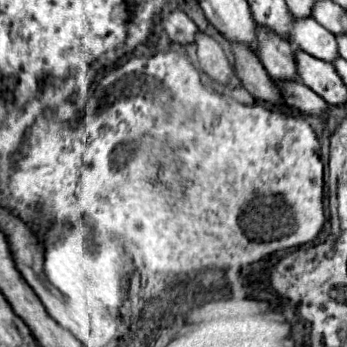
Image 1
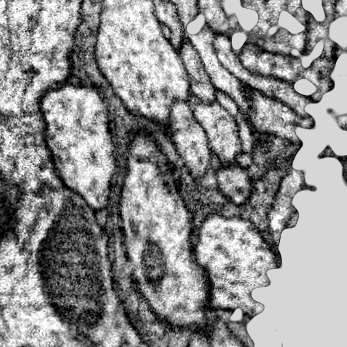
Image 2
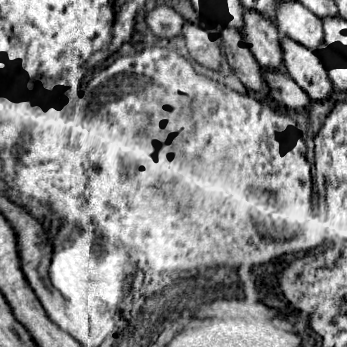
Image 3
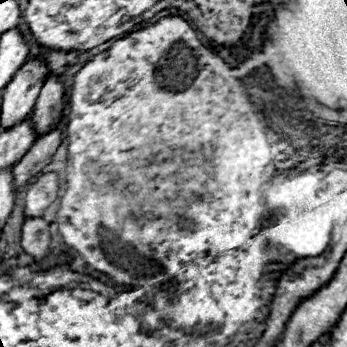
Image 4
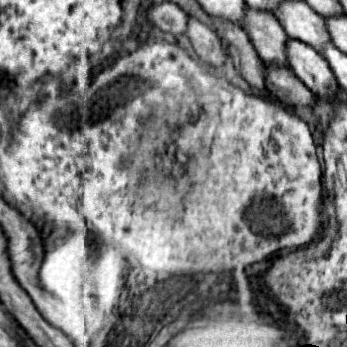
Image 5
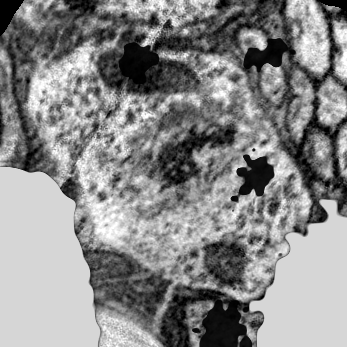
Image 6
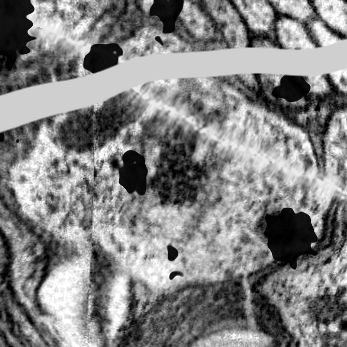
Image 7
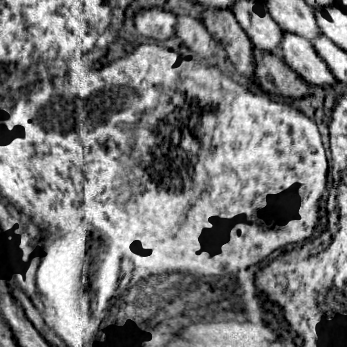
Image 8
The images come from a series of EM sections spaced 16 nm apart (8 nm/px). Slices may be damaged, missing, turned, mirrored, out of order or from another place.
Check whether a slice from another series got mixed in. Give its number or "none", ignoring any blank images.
2

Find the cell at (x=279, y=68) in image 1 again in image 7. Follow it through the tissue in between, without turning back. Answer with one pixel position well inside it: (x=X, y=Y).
(x=260, y=17)

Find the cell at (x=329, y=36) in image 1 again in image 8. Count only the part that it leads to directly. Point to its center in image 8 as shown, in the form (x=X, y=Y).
(x=293, y=15)

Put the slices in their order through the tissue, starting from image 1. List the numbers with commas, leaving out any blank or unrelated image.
1, 3, 4, 5, 6, 7, 8

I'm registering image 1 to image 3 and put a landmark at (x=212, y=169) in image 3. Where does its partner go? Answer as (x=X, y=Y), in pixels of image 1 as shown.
(x=213, y=179)

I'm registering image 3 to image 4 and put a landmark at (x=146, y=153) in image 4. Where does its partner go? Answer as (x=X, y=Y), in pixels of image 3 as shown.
(x=197, y=158)

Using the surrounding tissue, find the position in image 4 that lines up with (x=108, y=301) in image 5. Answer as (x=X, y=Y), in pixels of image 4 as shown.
(x=316, y=178)

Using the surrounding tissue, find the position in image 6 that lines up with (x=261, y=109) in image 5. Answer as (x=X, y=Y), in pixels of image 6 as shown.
(x=284, y=165)

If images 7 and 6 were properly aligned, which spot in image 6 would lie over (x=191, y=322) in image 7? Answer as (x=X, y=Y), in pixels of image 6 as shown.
(x=102, y=287)

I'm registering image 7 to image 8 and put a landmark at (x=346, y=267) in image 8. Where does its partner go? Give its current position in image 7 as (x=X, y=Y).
(x=342, y=277)

